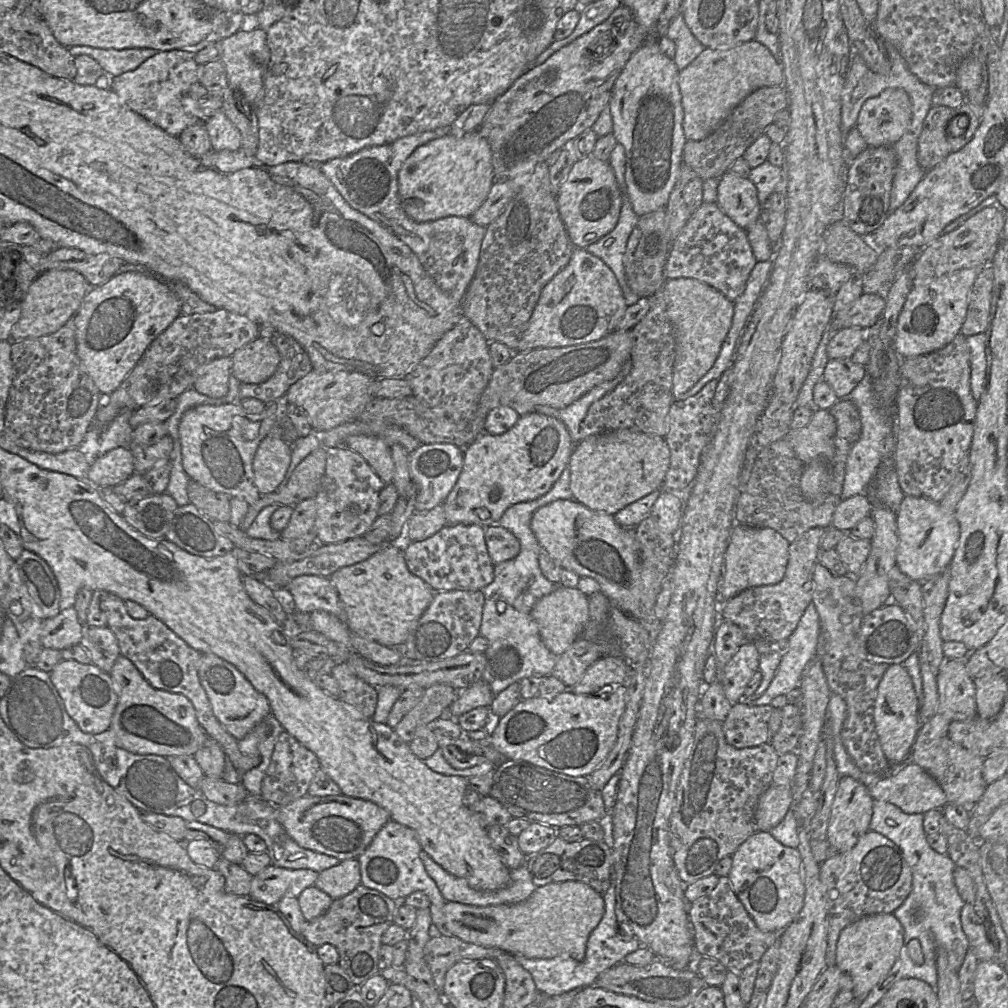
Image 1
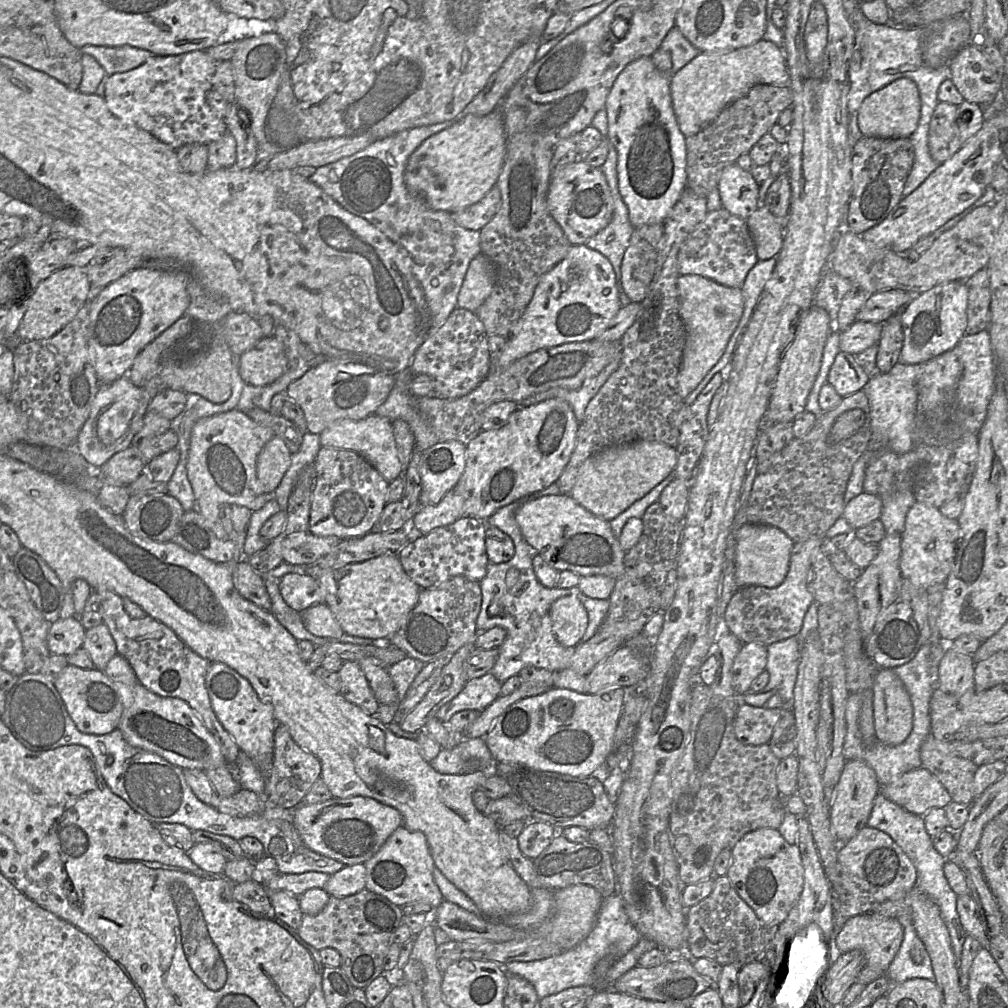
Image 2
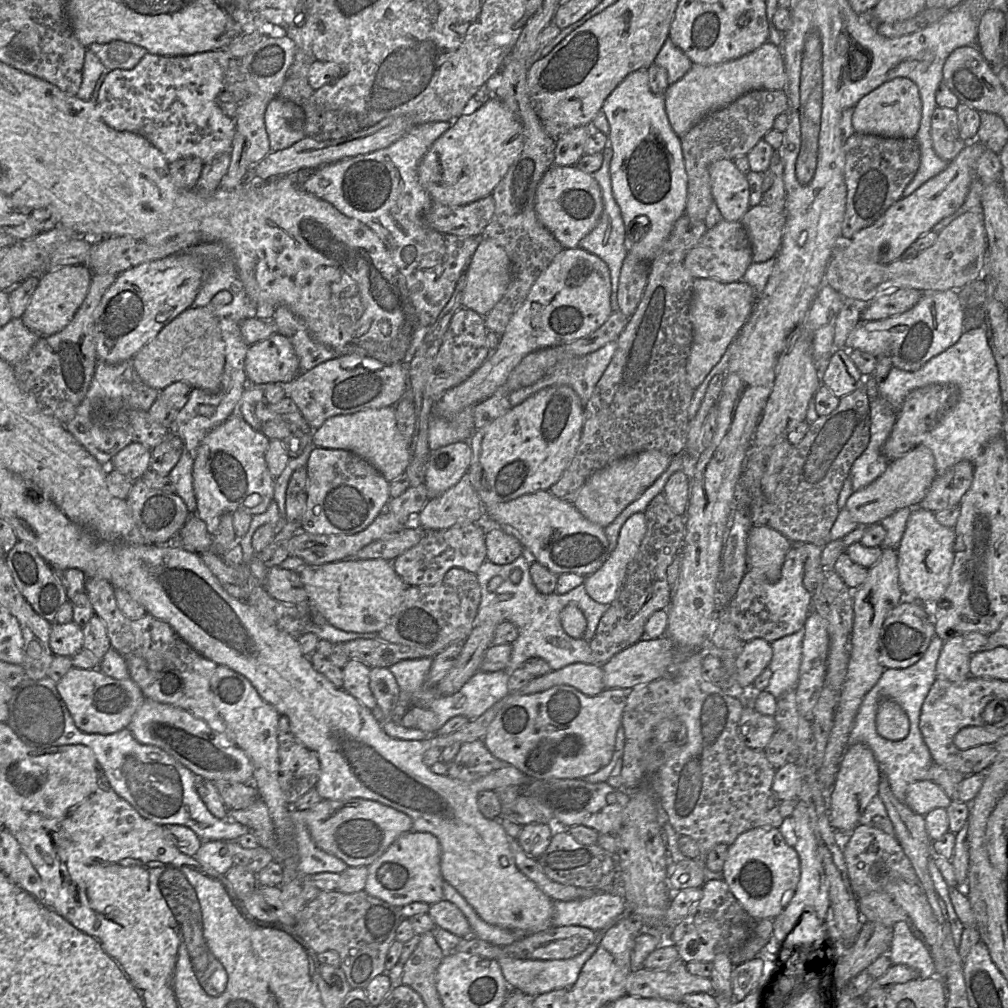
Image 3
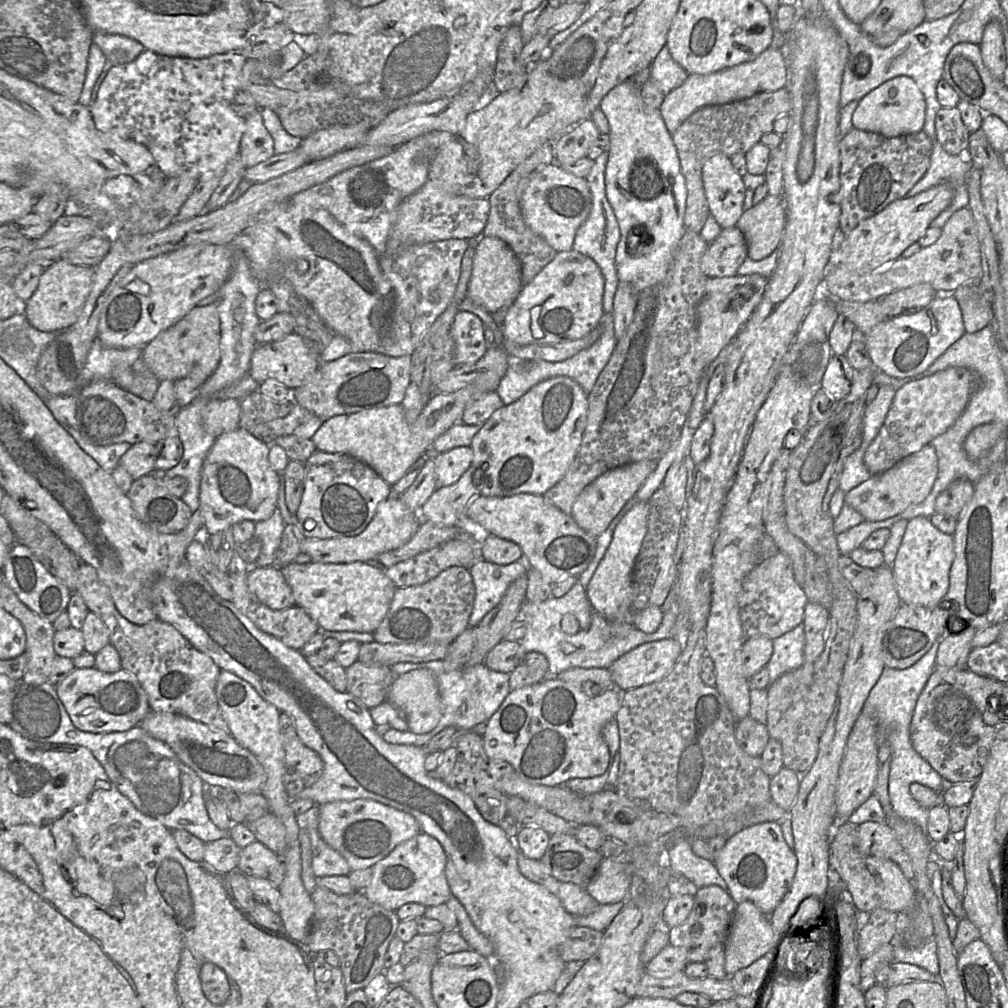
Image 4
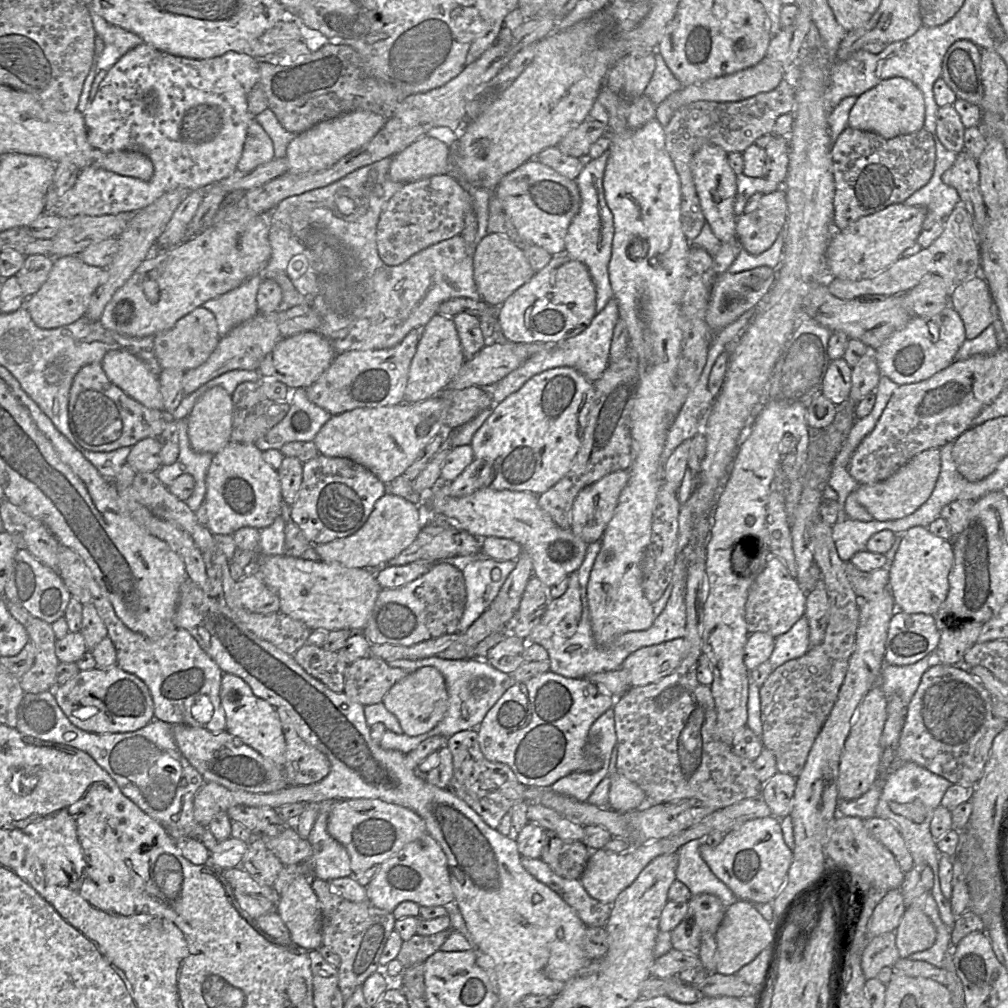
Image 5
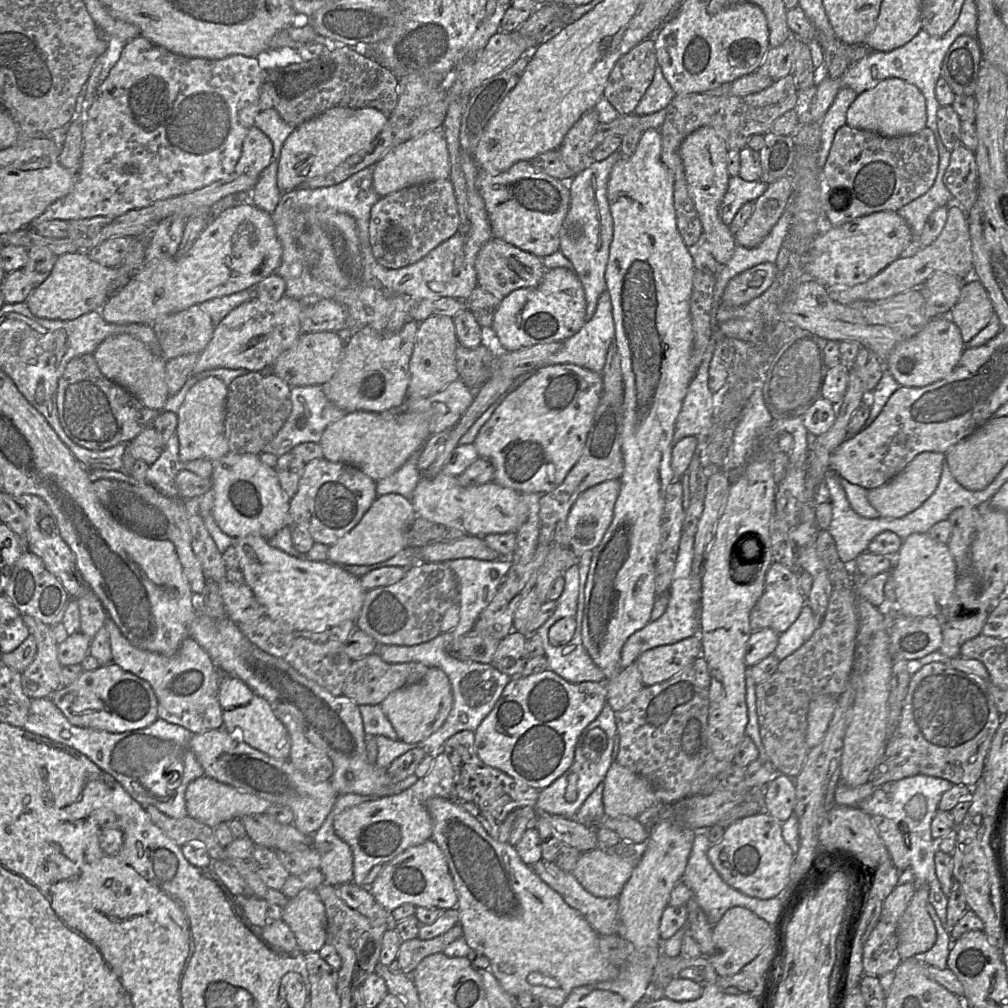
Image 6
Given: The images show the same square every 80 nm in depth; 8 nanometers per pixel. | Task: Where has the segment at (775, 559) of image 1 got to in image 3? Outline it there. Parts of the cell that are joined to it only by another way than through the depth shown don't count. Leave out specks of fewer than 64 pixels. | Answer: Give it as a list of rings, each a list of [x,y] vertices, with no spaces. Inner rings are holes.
[[[752,525],[747,535],[747,570],[759,570],[769,582],[777,582],[792,544],[771,527]]]

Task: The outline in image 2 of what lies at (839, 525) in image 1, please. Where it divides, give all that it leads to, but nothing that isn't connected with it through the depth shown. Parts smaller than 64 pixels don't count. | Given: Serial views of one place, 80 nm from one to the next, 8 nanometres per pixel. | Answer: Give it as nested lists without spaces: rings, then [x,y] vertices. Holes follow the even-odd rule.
[[[862,492],[845,504],[842,516],[857,529],[880,519],[881,511],[881,499],[876,495]]]

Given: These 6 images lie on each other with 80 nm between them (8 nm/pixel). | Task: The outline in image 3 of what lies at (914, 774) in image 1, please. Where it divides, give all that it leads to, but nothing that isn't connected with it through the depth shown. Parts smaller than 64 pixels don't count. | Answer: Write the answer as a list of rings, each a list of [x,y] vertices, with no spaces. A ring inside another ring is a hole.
[[[932,780],[916,781],[906,791],[905,804],[922,816],[936,808],[947,809],[951,802],[944,790]]]

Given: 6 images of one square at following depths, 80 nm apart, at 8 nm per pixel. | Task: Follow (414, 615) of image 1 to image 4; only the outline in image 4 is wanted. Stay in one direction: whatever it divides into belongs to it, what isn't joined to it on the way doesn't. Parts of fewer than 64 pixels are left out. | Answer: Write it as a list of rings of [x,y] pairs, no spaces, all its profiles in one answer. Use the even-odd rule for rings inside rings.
[[[291,562],[281,567],[291,587],[296,605],[302,607],[317,625],[327,631],[373,633],[384,619],[396,586],[377,563]]]

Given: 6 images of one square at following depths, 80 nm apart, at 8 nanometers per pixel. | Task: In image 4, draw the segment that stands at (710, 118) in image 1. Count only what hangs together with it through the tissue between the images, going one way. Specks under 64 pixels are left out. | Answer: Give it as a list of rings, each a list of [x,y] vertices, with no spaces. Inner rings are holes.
[[[770,46],[756,59],[710,74],[690,74],[680,87],[666,95],[660,111],[671,134],[697,109],[750,98],[760,92],[776,91],[787,85],[787,62],[780,48]]]

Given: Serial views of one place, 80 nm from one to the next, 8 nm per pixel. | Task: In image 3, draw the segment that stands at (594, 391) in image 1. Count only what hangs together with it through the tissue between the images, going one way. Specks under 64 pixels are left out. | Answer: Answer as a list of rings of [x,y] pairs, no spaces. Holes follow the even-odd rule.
[[[610,341],[592,353],[573,359],[572,366],[567,366],[567,370],[553,372],[531,386],[513,391],[508,395],[508,401],[514,407],[543,388],[566,385],[575,391],[585,407],[616,349],[617,341]]]

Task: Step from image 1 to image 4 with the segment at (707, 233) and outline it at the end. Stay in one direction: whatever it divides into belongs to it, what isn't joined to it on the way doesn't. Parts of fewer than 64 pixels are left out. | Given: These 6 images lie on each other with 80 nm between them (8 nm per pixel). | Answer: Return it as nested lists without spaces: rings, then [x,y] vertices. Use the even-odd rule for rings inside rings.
[[[737,225],[723,228],[719,236],[708,244],[708,249],[701,259],[701,270],[708,278],[735,276],[738,268],[747,257],[748,246],[742,231]]]

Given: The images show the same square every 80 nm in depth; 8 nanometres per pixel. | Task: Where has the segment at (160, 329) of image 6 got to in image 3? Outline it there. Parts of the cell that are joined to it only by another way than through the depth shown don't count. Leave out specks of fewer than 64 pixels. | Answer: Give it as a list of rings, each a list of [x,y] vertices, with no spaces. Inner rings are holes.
[[[219,292],[208,305],[190,307],[166,325],[133,358],[133,368],[141,380],[159,391],[175,382],[184,382],[192,389],[218,392],[221,388],[226,353],[217,311],[230,301],[229,292]]]

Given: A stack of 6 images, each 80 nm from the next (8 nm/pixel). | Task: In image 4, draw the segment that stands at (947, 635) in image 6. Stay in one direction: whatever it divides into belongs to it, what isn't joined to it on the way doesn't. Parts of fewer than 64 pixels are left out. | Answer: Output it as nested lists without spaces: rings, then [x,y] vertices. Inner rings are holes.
[[[967,626],[958,634],[951,634],[939,639],[936,666],[955,669],[966,668],[967,659],[972,650],[971,641],[977,629]]]

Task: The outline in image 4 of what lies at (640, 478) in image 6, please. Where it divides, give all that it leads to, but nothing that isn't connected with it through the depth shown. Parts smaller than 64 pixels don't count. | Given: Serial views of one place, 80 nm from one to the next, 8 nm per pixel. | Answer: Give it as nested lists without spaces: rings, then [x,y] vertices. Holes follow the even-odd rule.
[[[629,79],[610,90],[599,107],[610,125],[605,187],[620,229],[615,259],[617,277],[620,282],[631,284],[640,295],[666,279],[686,231],[685,177],[661,111],[644,104],[641,86]],[[638,501],[623,516],[613,532],[612,541],[605,555],[588,583],[586,594],[593,611],[602,615],[607,621],[633,621],[636,629],[651,634],[660,626],[664,612],[658,606],[649,606],[638,613],[634,613],[631,609],[632,574],[647,533],[648,514],[648,501]]]

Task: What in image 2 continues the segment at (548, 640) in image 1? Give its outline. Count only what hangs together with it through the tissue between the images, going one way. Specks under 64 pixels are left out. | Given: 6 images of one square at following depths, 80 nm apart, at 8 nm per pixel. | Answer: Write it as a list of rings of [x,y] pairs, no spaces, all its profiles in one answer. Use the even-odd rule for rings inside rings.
[[[575,596],[557,599],[550,608],[553,631],[557,641],[568,648],[575,648],[582,642],[588,627],[588,614]]]

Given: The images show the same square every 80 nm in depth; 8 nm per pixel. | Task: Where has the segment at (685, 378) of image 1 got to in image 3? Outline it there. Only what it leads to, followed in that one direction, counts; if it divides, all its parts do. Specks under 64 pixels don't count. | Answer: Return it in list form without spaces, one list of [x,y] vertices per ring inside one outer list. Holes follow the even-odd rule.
[[[695,278],[689,316],[693,342],[686,365],[687,381],[696,389],[719,362],[751,316],[757,302],[754,289],[744,281],[722,283],[714,279]]]

